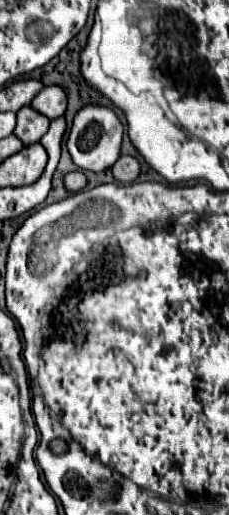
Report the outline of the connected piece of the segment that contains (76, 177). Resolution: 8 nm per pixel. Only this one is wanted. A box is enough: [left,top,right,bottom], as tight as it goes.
[64,170,86,192]

